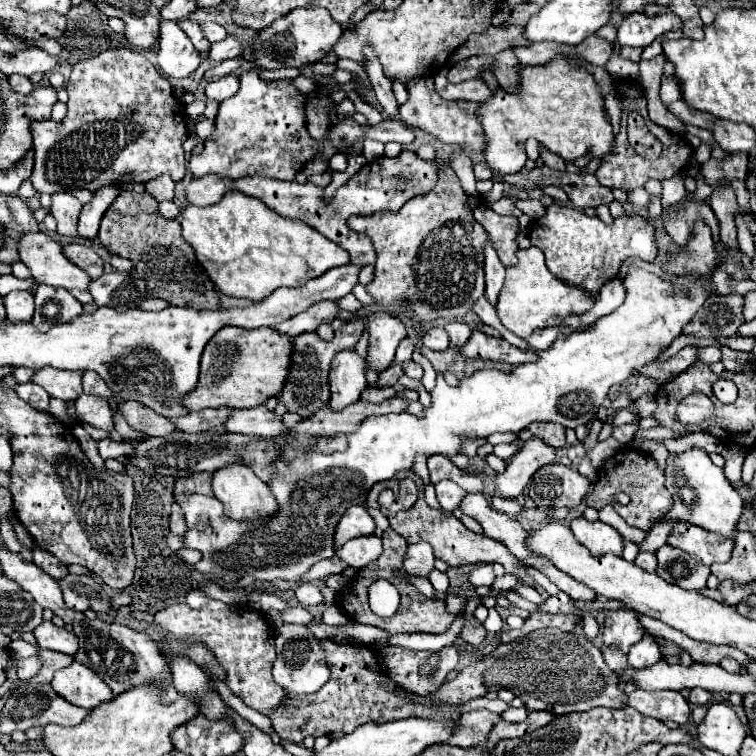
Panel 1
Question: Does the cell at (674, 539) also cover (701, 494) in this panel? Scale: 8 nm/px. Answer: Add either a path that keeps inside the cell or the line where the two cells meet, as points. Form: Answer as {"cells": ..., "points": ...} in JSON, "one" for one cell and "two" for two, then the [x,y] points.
{"cells":"two","points":[[678,521],[695,524],[695,526],[700,526],[709,532],[720,534],[722,537],[730,538],[734,541]]}

